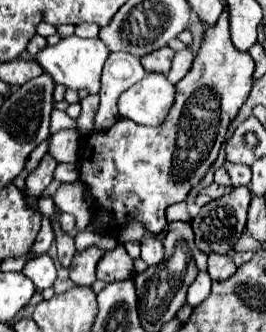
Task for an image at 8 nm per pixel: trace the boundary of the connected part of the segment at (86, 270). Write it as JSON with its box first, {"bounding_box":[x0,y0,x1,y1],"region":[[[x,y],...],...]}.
{"bounding_box":[70,247,104,285],"region":[[[88,247],[78,251],[70,263],[70,279],[76,285],[92,285],[96,281],[96,263],[104,255],[100,247]]]}

